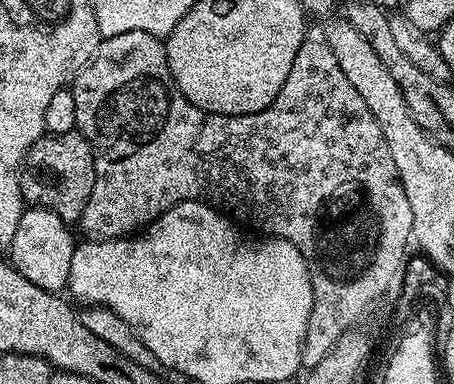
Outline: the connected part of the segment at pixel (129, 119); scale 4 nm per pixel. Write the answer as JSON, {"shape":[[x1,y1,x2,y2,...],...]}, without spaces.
{"shape":[[126,29,124,35,112,35,99,40,94,58,86,64,72,82,74,98,76,99,76,129,88,139,94,156,94,186,92,195,82,212,80,228,91,241,115,241,117,237,128,237,146,228,150,222,157,219,164,211,185,201,205,201,207,205,226,214,239,226,249,227,262,235,282,237,291,241,304,255,306,266,314,288,312,315,308,319,308,329,302,344,302,363,309,367,320,363,328,351,340,339,340,335,349,333,355,328,358,316,369,307,373,301,378,301,390,289,390,284,399,276,404,262,407,260,406,244,411,244,414,228,412,227,412,206,408,203,408,195,404,195,404,187,400,183,400,175,396,171,396,163,392,163,392,155,388,151,388,143,384,143,384,135,376,119,372,119,372,111,360,99,356,87,348,83,344,71,340,71,340,63,336,63,336,55,332,55,321,40,308,39,296,51,296,63,292,63,292,71,288,71,288,79,284,79,284,87,280,87,280,95,264,111,249,113,239,117,229,117,219,113,206,113,200,107,188,103,184,95,176,87,166,62,166,46,163,38,153,37,148,29]]}

